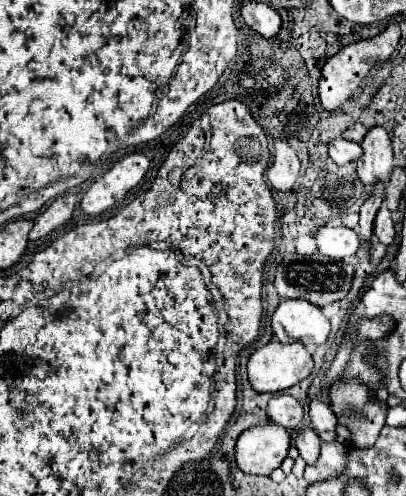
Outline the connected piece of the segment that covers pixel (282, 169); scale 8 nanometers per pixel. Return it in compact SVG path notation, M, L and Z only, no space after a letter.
M276 140L272 164L268 166L268 172L266 172L268 182L280 192L290 192L296 184L298 170L300 170L300 160L294 148L286 140Z

